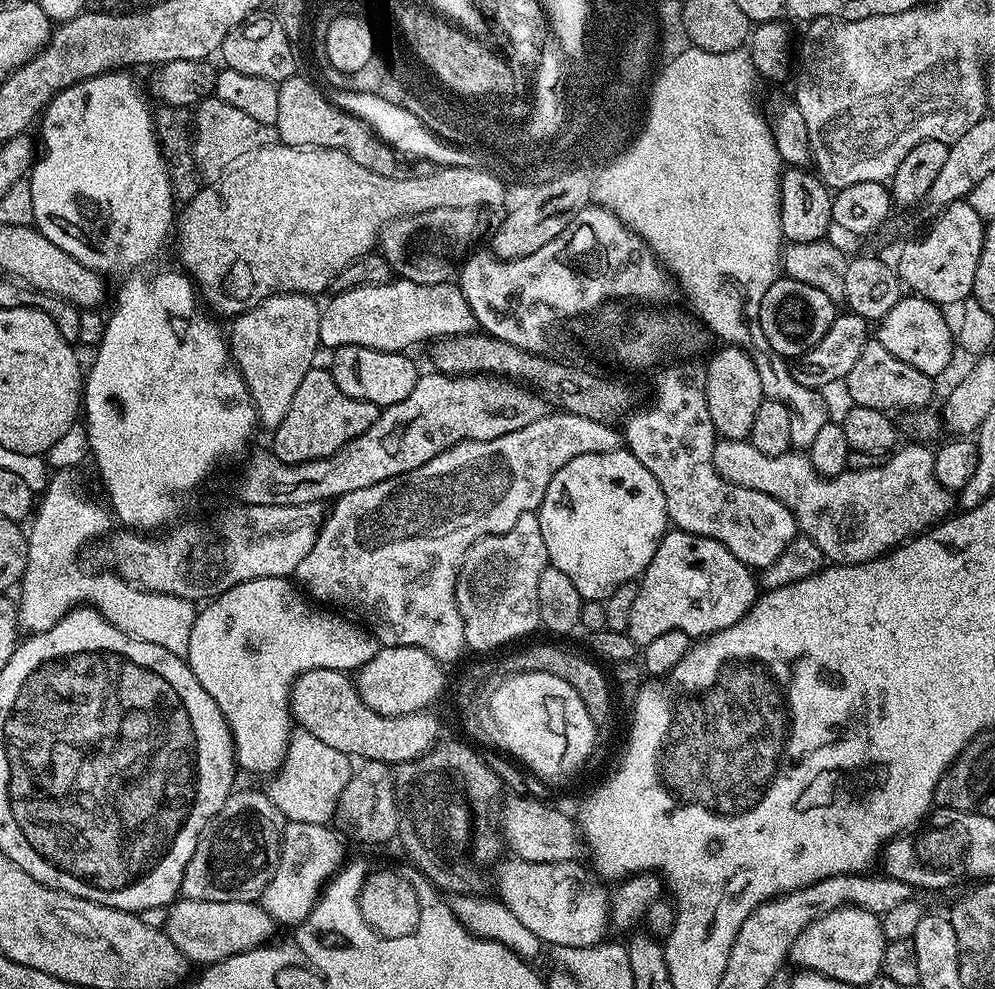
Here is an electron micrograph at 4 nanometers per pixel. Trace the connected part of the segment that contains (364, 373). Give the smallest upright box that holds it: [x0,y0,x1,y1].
[330,344,418,410]

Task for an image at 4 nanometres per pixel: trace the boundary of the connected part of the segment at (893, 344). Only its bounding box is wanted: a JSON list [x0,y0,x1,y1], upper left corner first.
[875,294,954,378]

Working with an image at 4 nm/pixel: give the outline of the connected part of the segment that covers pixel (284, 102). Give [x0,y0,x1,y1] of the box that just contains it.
[274,74,437,178]

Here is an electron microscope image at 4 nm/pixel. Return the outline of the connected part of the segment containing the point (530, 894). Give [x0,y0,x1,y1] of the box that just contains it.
[498,858,610,950]

